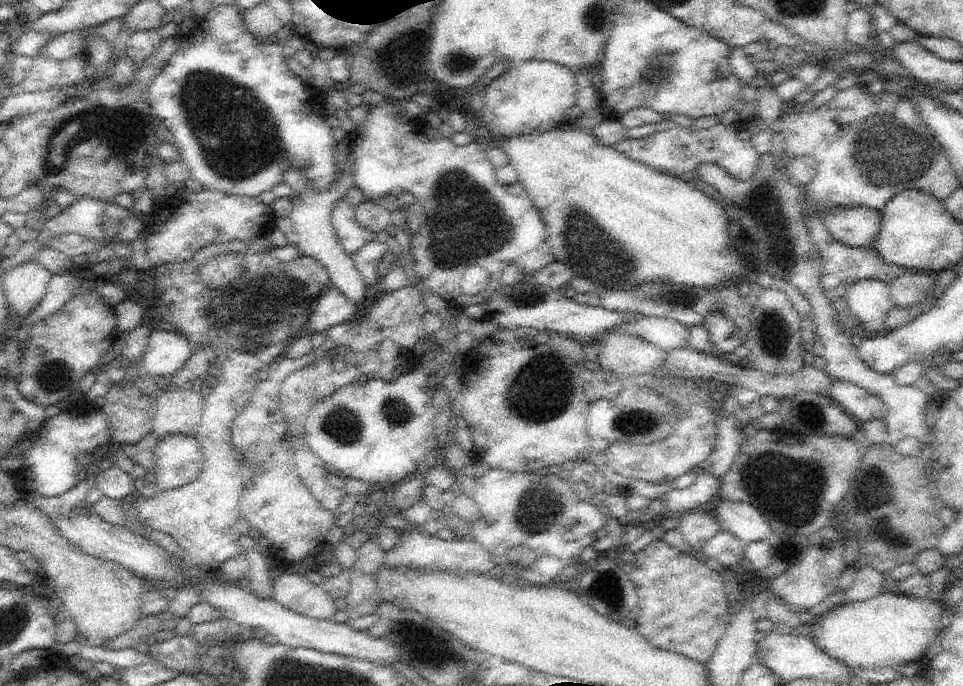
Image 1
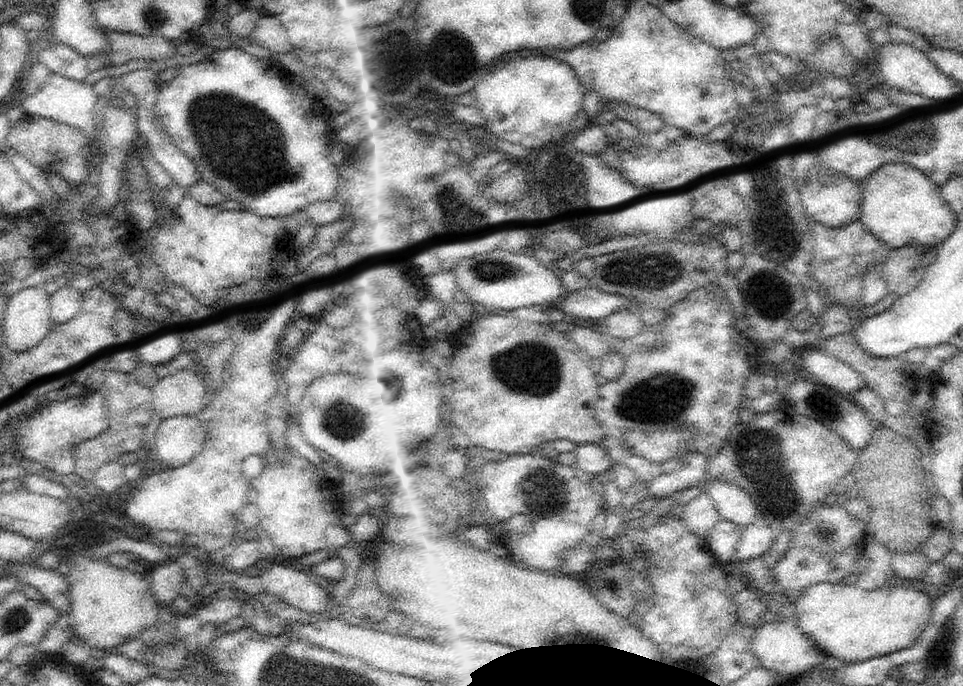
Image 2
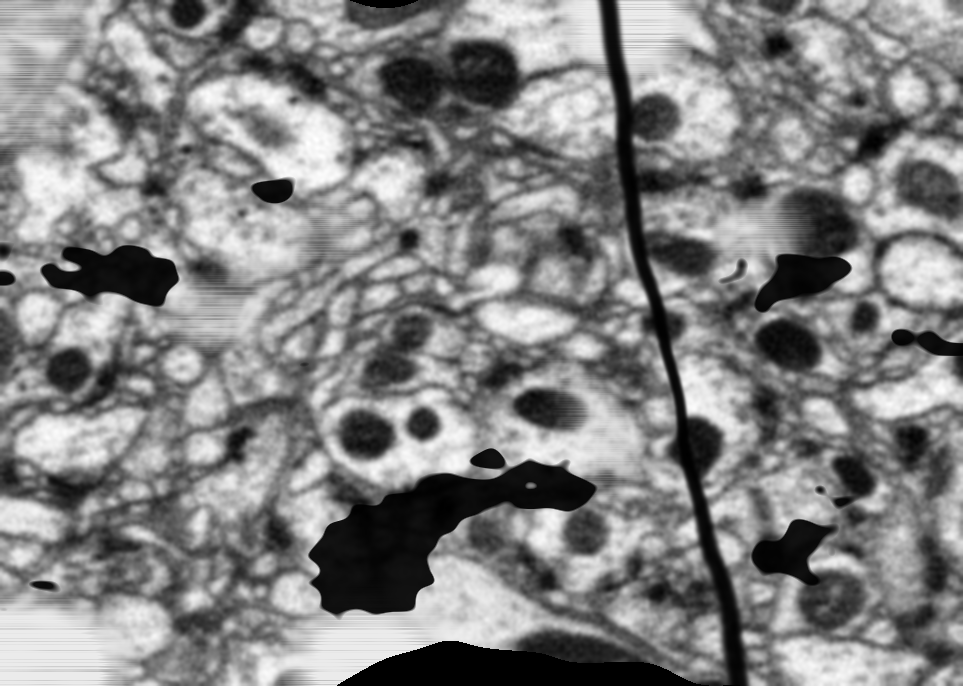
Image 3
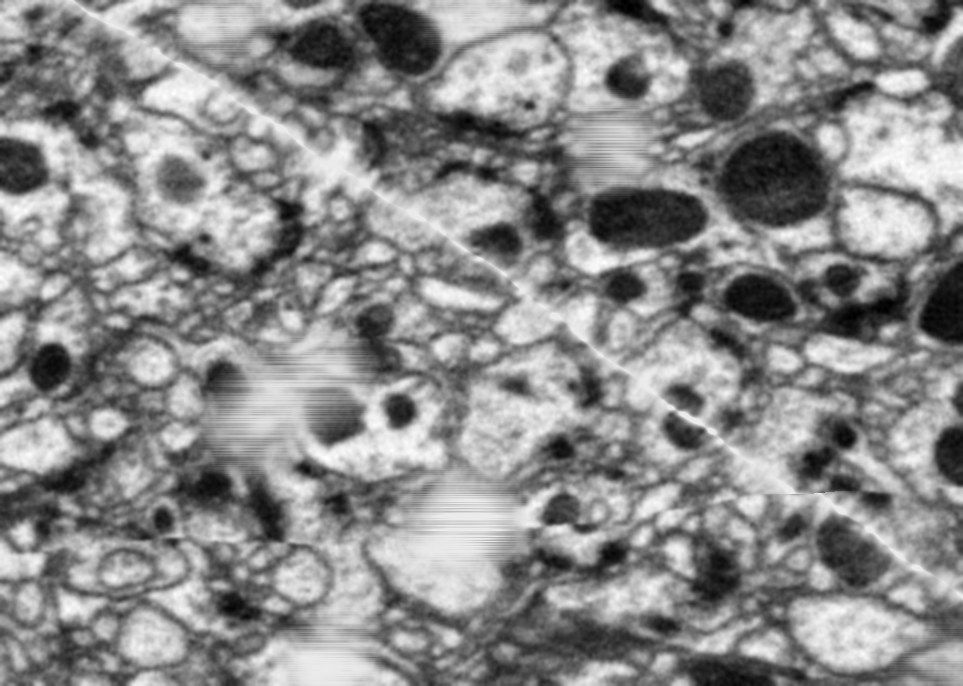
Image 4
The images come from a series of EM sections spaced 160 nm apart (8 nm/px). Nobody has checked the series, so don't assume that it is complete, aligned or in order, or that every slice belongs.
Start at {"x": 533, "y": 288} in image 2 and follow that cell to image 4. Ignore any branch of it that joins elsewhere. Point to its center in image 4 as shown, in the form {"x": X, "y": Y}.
{"x": 443, "y": 295}

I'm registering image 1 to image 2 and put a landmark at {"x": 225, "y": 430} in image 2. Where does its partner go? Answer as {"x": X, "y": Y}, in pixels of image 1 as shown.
{"x": 228, "y": 436}

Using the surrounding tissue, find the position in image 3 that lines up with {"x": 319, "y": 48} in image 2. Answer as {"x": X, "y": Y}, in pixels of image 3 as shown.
{"x": 353, "y": 50}

